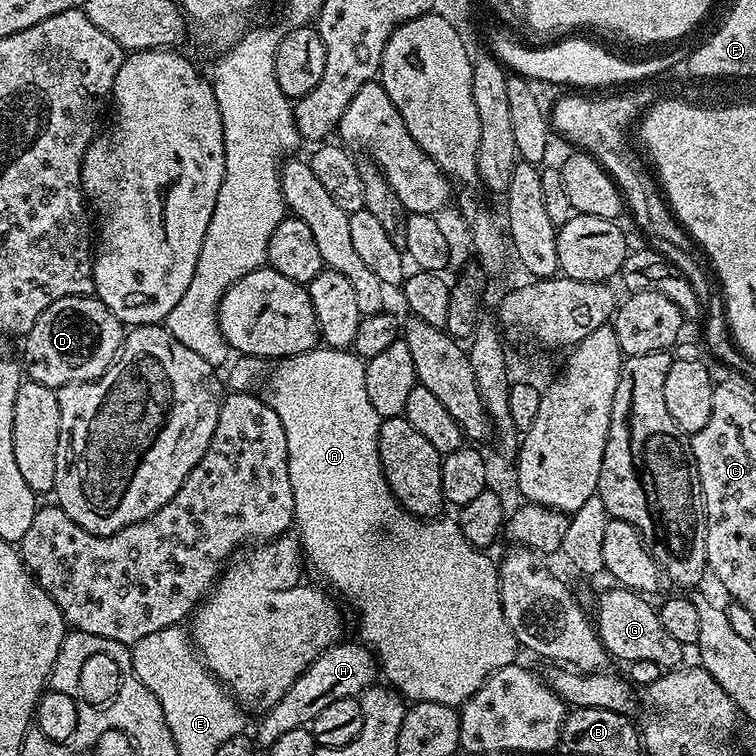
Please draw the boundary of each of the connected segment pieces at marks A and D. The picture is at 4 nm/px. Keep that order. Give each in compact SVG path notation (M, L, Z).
M317 346L310 349L309 352L303 352L297 356L285 356L277 359L273 363L276 365L269 372L264 369L265 361L261 357L237 355L235 359L236 365L232 368L232 377L226 380L227 387L234 392L255 393L260 390L256 388L262 387L265 383L264 392L262 391L263 399L267 400L268 405L274 410L274 414L278 414L278 422L282 422L282 430L286 430L290 490L294 490L294 510L296 511L294 528L298 533L300 547L304 553L307 567L311 571L313 568L321 576L319 579L345 605L348 603L350 607L356 608L357 614L360 615L359 639L372 649L383 679L385 676L388 679L385 681L395 688L404 697L405 701L415 702L421 700L422 702L442 702L443 704L459 706L465 704L498 670L502 670L508 664L517 663L518 645L510 626L506 622L506 614L502 614L500 569L497 561L495 559L492 561L488 557L489 553L487 551L473 548L470 542L466 542L466 534L462 534L459 523L455 519L444 520L445 518L415 516L402 508L394 498L394 494L384 477L382 462L378 454L378 434L380 433L382 417L378 414L378 410L374 410L370 397L366 394L365 361L361 360L351 350L327 346Z
M95 295L58 298L58 302L46 306L46 310L42 310L38 322L34 322L34 326L23 337L23 371L26 373L27 379L38 382L47 388L57 389L67 384L87 384L100 377L116 361L120 347L124 345L125 335L125 325L121 324L118 317L103 302L97 300Z

